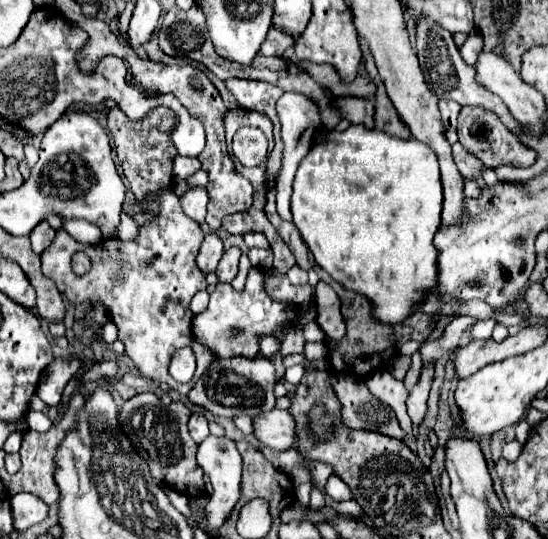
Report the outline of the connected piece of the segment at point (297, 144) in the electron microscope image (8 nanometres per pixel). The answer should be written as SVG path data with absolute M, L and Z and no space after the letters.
M285 92L277 100L277 114L279 114L281 126L283 126L281 128L281 138L283 138L283 144L285 144L283 166L281 166L279 176L277 176L277 212L285 222L291 222L291 210L289 210L291 182L293 182L293 176L295 176L301 160L305 158L305 154L313 146L313 136L321 130L321 120L319 120L317 106L313 106L313 102L309 102L309 98L301 96L301 94L293 94L293 92Z

